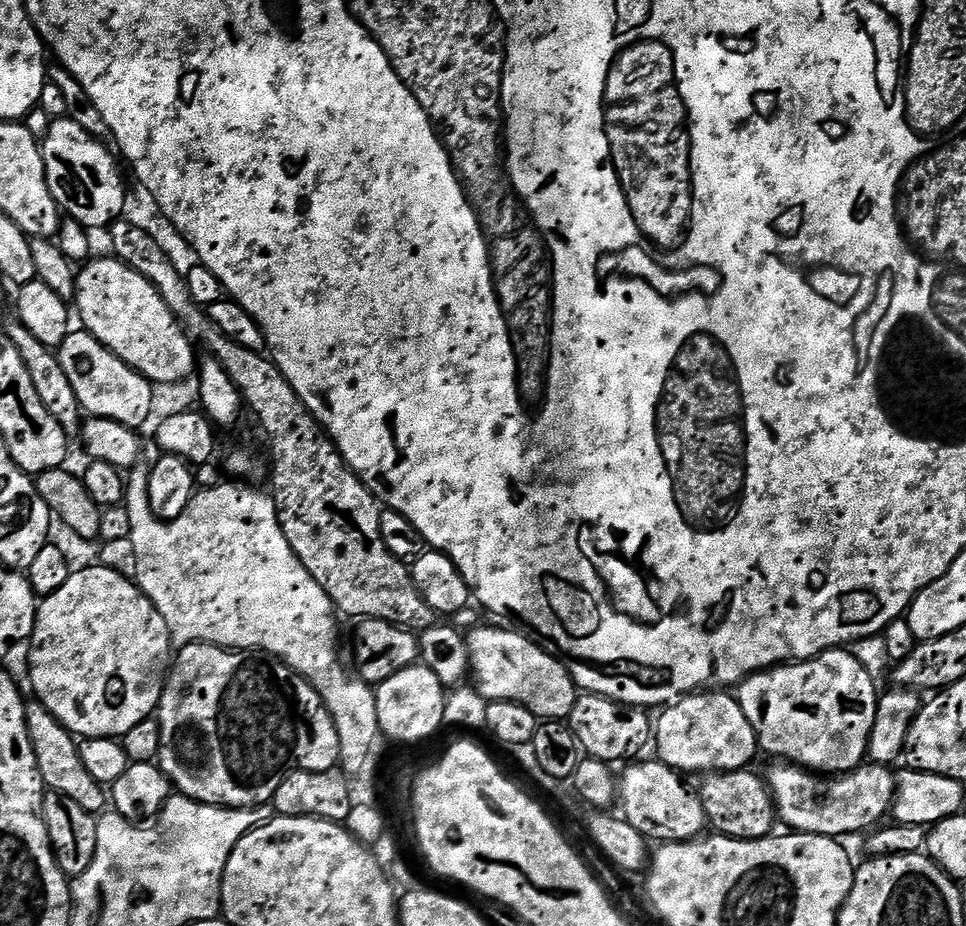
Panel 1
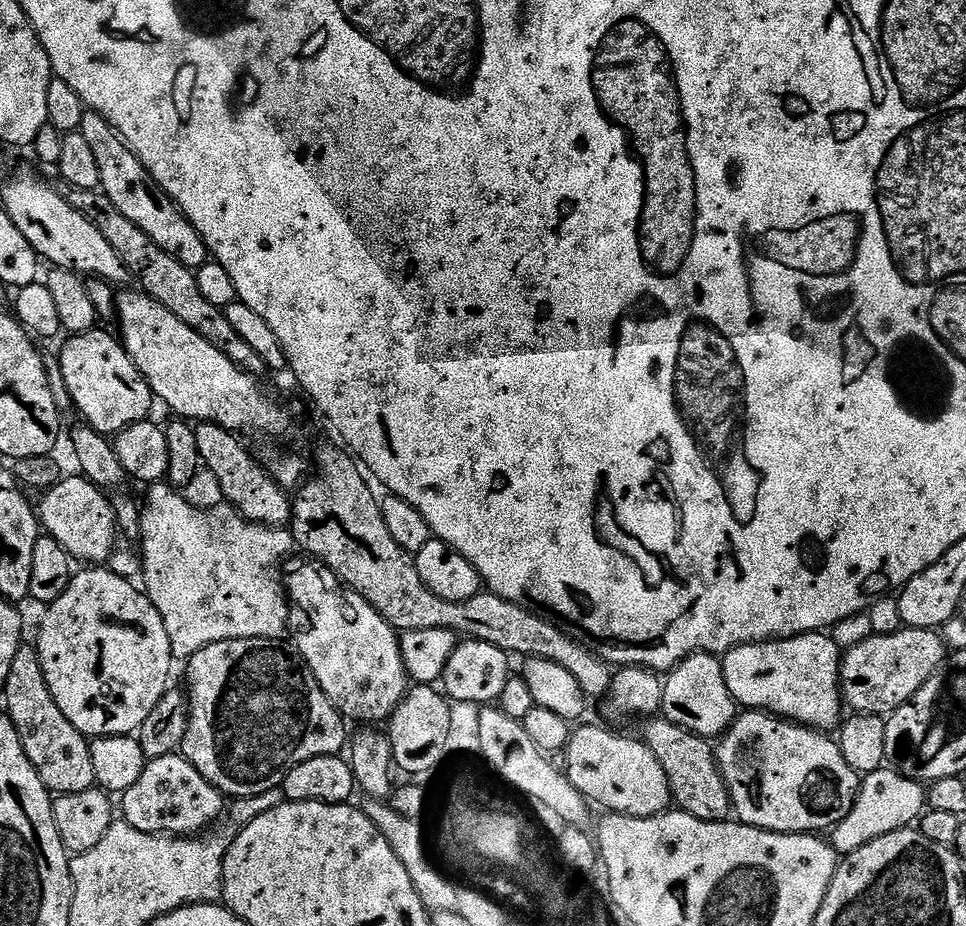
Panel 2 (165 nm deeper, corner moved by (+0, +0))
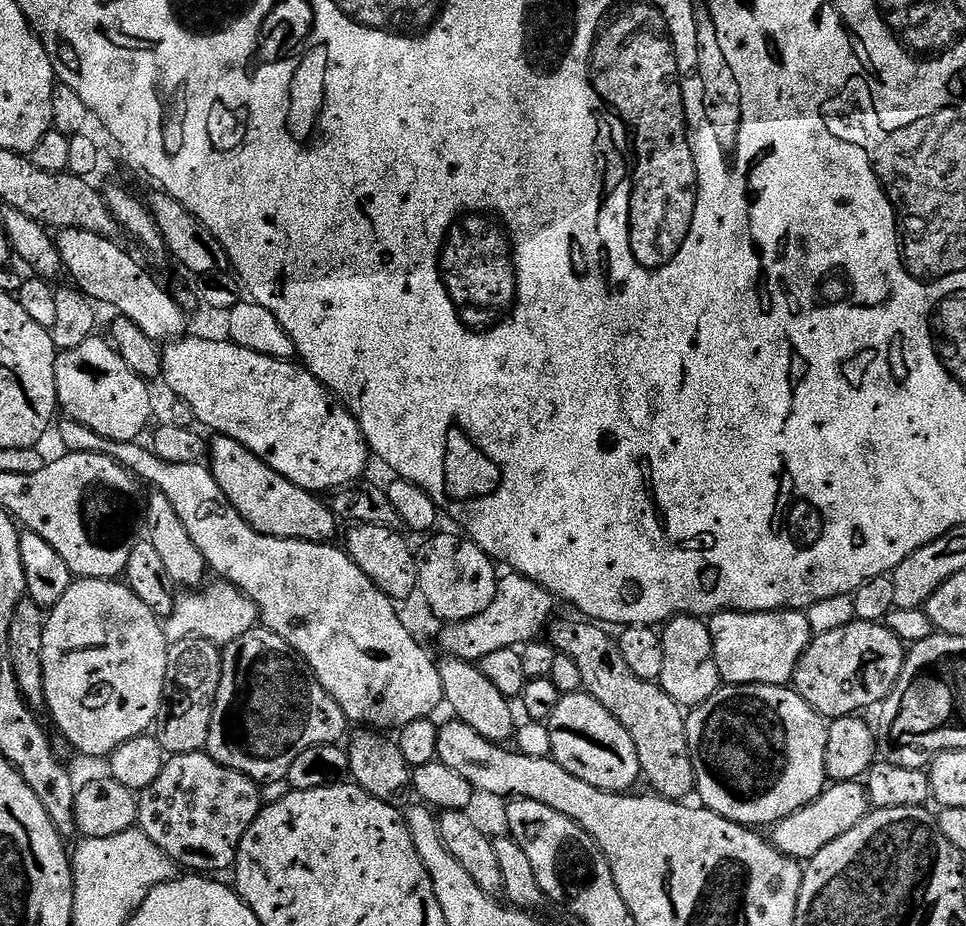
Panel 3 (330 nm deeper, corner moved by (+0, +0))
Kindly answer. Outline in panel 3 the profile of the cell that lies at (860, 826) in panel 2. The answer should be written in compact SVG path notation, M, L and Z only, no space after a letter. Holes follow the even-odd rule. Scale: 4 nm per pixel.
M860 780L832 782L814 802L778 821L771 829L770 842L782 854L807 862L814 858L814 854L818 854L818 850L830 846L834 838L842 838L846 830L854 830L854 826L858 826L858 822L862 822L869 811L868 789Z

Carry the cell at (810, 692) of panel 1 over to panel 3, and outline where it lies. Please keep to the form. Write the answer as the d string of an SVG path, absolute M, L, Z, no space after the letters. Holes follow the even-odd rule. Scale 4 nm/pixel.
M781 610L778 612L717 612L715 616L707 621L710 630L710 638L712 639L712 657L716 659L716 665L720 671L720 678L724 684L775 684L784 686L789 683L796 675L796 664L804 657L804 652L812 643L814 635L807 615L800 610Z

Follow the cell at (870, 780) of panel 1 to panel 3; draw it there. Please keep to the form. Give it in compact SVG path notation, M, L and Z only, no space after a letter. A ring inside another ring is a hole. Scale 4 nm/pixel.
M724 684L713 696L706 698L704 704L699 704L697 708L691 709L687 713L686 719L688 721L688 749L692 755L692 765L696 775L695 795L700 796L699 803L703 807L709 808L714 814L718 814L730 822L745 826L760 826L756 824L774 826L782 818L802 810L802 806L806 806L818 799L829 783L828 771L826 770L826 738L828 737L829 721L825 717L818 715L797 694L795 687L777 686L775 684Z

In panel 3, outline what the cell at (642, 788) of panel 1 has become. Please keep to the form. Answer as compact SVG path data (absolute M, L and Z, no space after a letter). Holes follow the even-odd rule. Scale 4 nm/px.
M583 690L561 695L554 714L547 718L546 727L552 747L551 759L556 760L562 770L570 770L574 778L582 778L582 782L590 782L590 786L603 792L624 794L635 789L632 787L642 773L634 738L626 734L622 722L618 722L602 702Z

